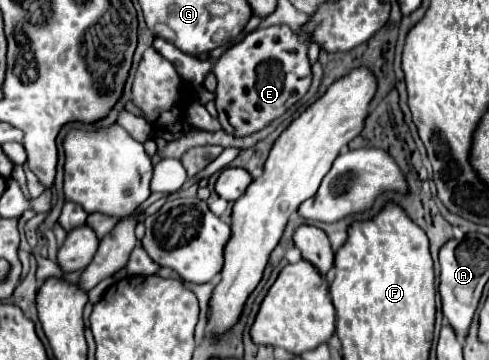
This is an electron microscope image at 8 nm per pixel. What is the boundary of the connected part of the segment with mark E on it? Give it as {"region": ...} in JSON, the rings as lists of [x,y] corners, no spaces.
{"region":[[[268,26],[250,32],[244,40],[228,48],[216,60],[212,70],[218,78],[218,120],[222,128],[234,136],[246,136],[262,130],[270,120],[284,114],[306,94],[312,78],[308,54],[304,46],[300,46],[296,32],[288,26]]]}

